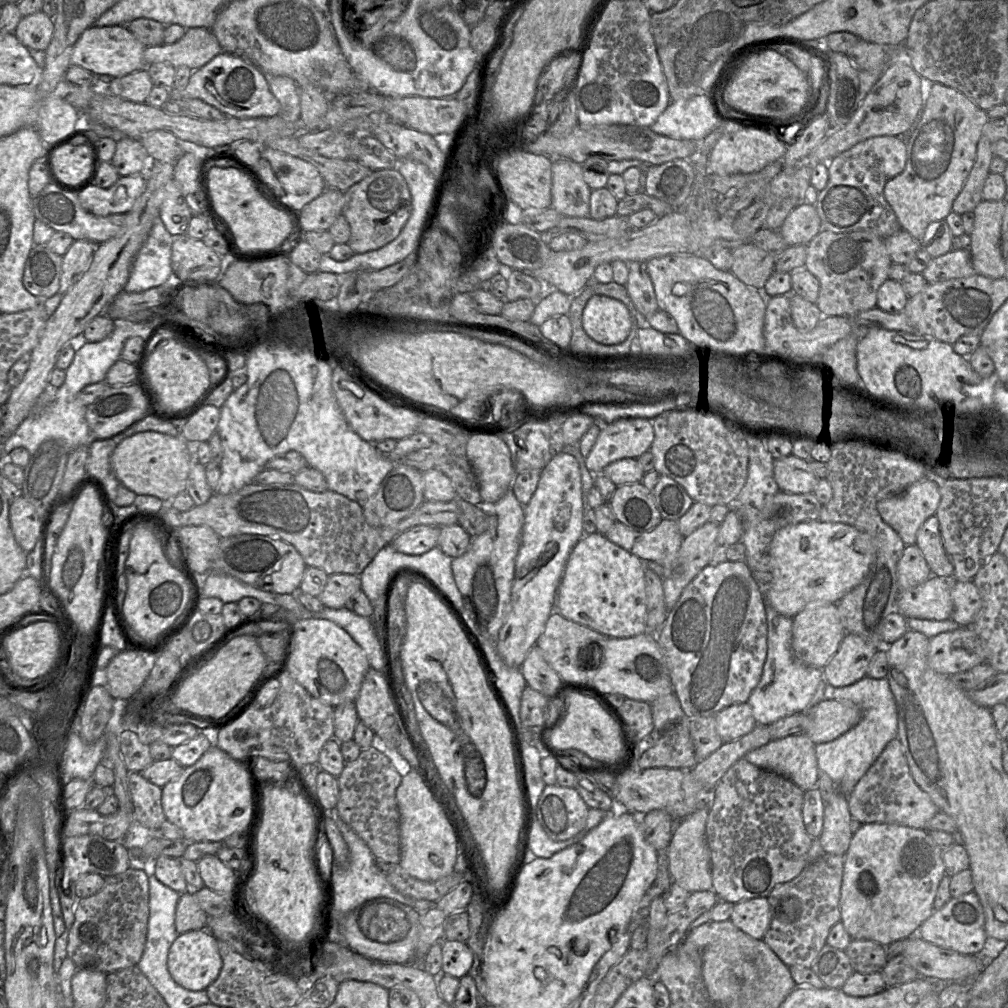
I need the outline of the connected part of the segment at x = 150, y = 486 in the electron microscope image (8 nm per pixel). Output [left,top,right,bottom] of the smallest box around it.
[111,431,192,503]

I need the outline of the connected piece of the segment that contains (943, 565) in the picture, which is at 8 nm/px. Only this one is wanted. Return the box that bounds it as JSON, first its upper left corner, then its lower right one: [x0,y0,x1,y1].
[916,516,953,580]

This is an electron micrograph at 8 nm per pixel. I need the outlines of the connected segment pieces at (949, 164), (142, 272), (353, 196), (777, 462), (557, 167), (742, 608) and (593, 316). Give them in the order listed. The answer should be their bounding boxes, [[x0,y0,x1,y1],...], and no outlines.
[[884,83,989,240],[124,217,172,293],[342,169,412,254],[774,454,819,494],[551,159,591,217],[656,561,767,718],[582,295,632,345]]

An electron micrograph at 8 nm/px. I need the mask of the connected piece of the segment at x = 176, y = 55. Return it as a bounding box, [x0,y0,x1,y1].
[145,28,222,71]

